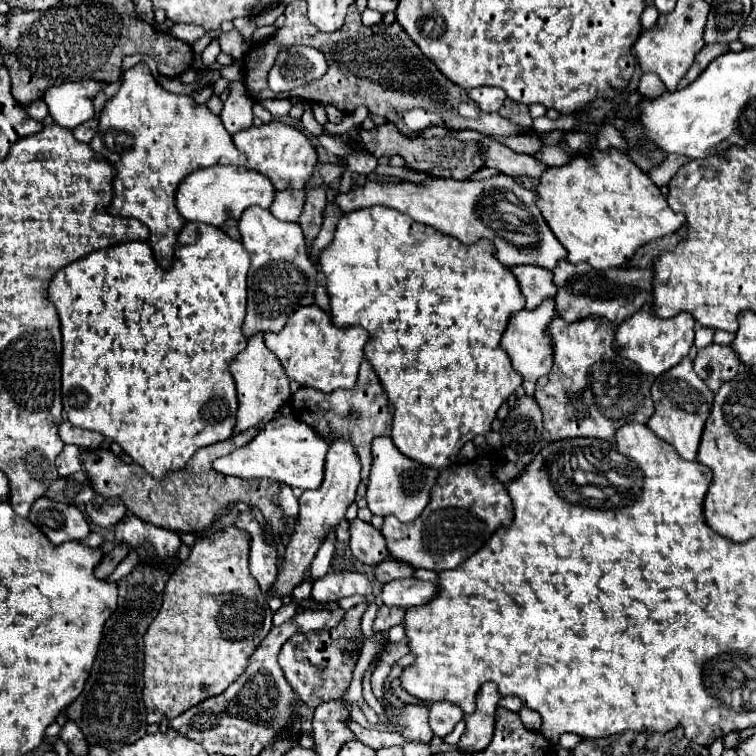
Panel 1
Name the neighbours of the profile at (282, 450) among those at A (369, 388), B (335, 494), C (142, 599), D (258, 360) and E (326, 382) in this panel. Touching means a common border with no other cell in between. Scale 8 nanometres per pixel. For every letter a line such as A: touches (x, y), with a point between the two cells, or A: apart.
A: touches (311, 429)
B: touches (323, 473)
C: apart
D: touches (268, 420)
E: apart

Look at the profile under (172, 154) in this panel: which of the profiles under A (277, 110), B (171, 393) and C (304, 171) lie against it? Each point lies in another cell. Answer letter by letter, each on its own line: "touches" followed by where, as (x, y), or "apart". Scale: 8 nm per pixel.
A: apart
B: touches (173, 253)
C: touches (236, 149)

